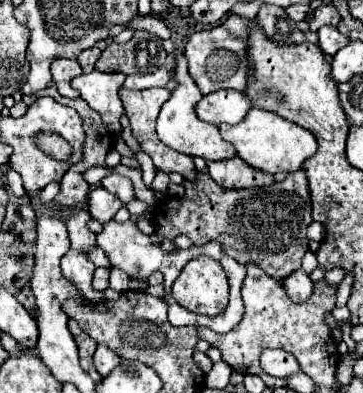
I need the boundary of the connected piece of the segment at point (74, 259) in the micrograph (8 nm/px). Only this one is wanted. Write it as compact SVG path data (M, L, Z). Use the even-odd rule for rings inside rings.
M70 249L64 257L62 257L62 275L76 285L78 291L82 291L84 299L88 299L90 303L96 303L102 299L100 291L92 289L92 275L94 275L94 263L88 261L88 257L80 251Z

